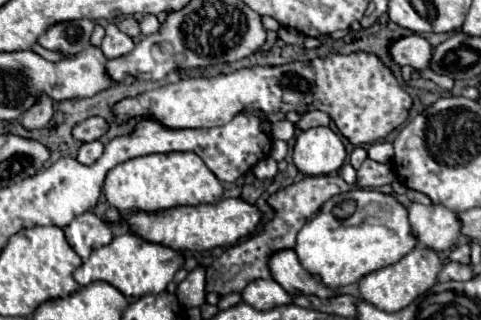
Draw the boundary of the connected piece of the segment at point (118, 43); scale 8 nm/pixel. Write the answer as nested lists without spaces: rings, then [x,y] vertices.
[[[108,24],[106,26],[106,36],[102,40],[102,52],[104,52],[104,56],[118,58],[118,56],[124,56],[124,54],[132,52],[132,48],[134,48],[132,38],[126,36],[124,32],[120,32],[116,24]]]

